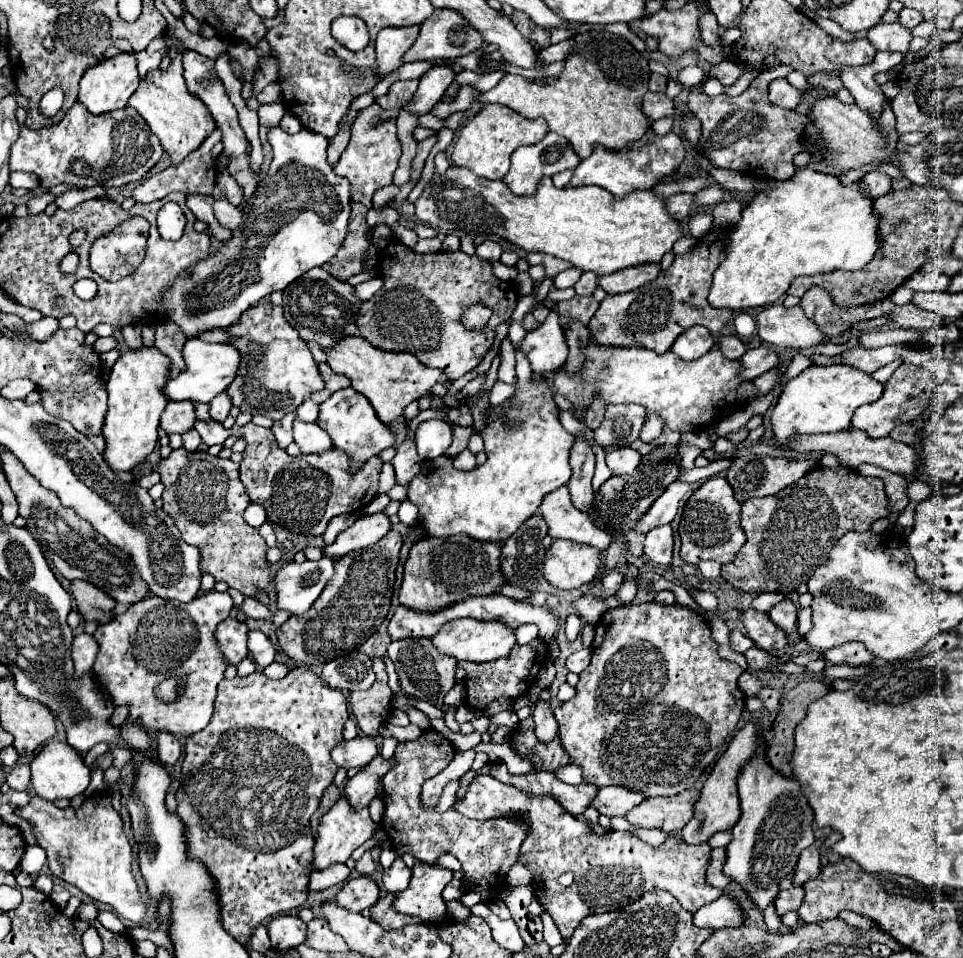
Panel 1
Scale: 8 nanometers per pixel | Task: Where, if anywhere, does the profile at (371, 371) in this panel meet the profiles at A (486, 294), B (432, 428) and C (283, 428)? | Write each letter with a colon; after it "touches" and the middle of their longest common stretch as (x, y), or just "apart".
A: touches (403, 352)
B: apart
C: apart

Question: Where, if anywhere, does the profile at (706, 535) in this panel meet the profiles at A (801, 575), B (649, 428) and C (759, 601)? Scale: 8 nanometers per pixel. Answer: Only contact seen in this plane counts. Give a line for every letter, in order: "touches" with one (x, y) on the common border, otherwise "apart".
A: touches (744, 536)
B: apart
C: apart

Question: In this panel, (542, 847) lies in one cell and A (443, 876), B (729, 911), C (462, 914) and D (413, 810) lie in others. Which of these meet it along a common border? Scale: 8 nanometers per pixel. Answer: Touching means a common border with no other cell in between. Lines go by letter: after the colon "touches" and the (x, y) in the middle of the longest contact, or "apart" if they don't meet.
A: apart
B: touches (707, 903)
C: apart
D: touches (499, 816)

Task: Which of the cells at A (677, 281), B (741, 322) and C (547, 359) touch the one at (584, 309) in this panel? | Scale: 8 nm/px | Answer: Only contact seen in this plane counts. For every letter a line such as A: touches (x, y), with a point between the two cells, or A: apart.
A: touches (593, 313)
B: apart
C: touches (558, 318)

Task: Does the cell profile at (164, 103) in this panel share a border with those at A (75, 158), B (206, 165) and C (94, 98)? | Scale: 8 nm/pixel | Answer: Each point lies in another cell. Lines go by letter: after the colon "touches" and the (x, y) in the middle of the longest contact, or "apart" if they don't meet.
A: touches (147, 126)
B: touches (193, 150)
C: touches (133, 92)

